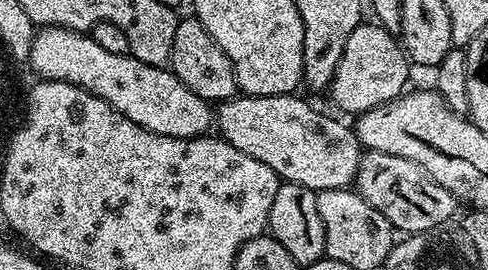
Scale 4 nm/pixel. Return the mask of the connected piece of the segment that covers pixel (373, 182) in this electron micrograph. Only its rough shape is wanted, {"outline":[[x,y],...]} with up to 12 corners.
{"outline":[[365,150],[355,189],[406,235],[459,207],[425,169]]}

